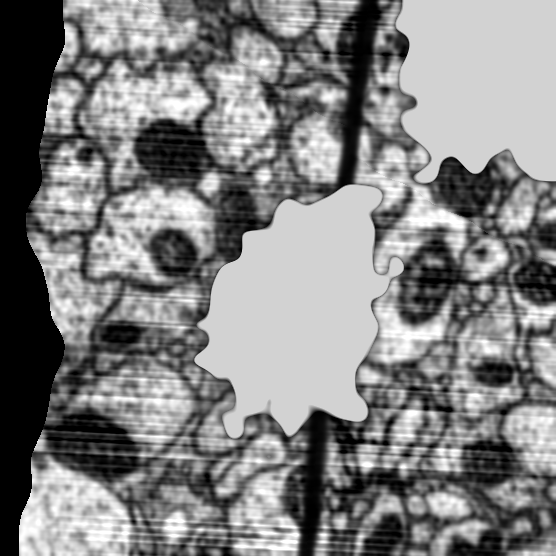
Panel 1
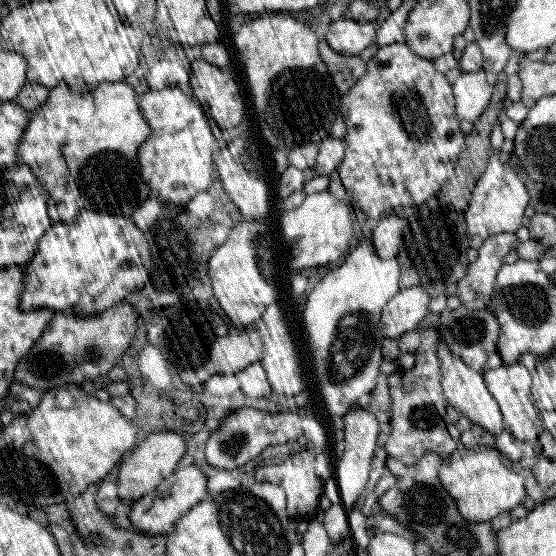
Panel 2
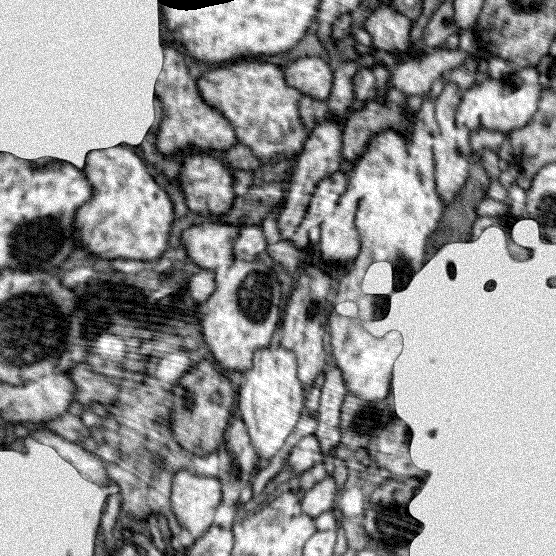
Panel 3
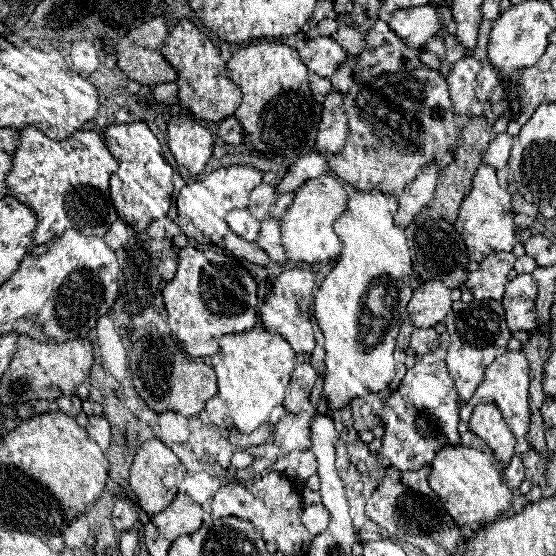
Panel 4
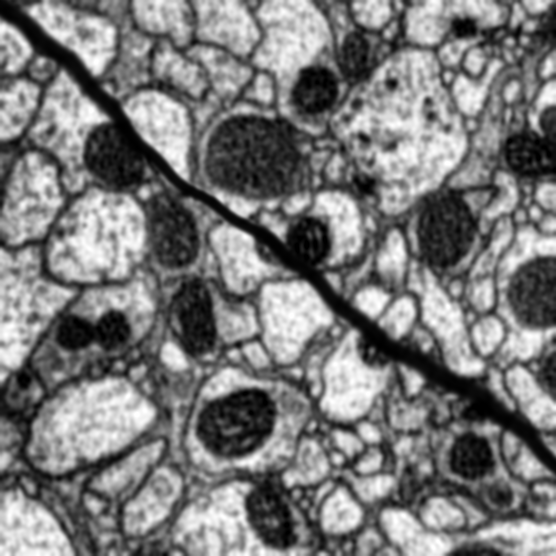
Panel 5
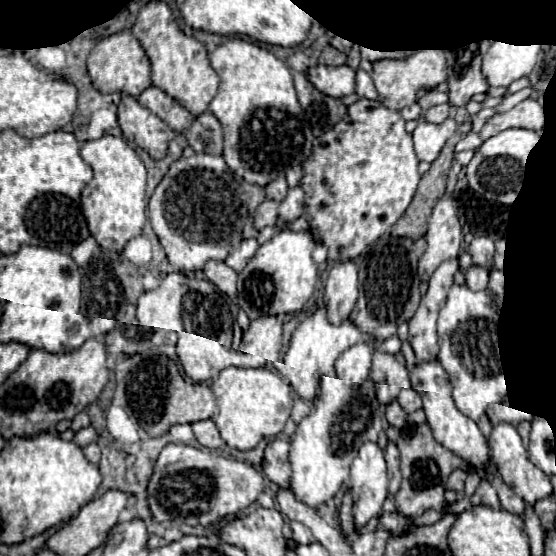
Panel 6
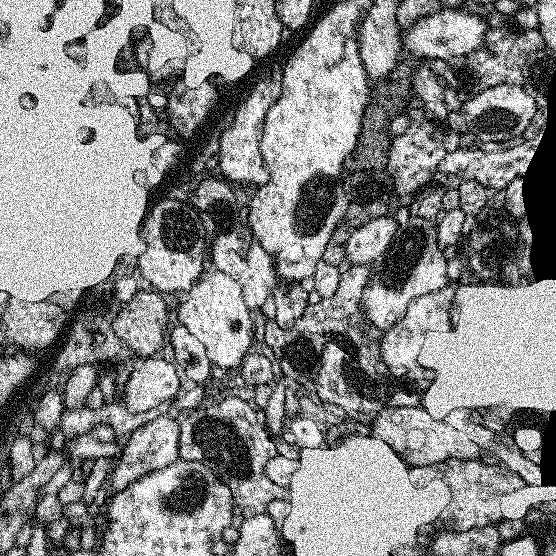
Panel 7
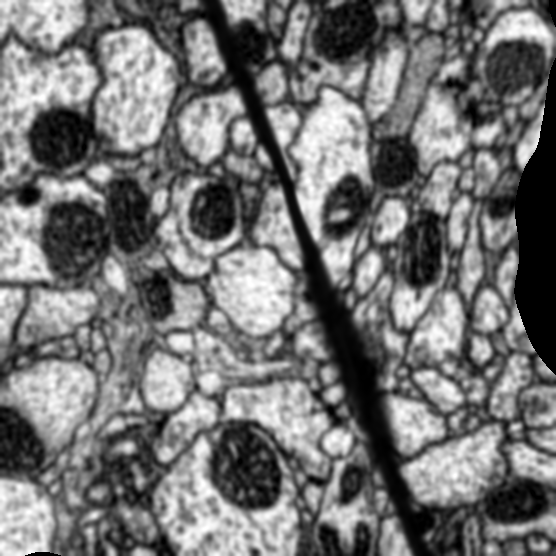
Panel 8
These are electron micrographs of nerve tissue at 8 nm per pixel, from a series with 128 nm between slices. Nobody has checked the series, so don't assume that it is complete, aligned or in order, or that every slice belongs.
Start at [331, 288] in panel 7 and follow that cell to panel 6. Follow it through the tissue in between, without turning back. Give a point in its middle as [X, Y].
[409, 399]

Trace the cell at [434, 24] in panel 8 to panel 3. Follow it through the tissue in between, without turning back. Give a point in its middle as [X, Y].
[490, 159]

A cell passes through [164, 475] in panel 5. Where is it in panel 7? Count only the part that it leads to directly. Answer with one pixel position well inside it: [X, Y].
[154, 446]

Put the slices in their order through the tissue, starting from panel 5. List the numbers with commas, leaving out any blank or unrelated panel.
5, 6, 2, 1, 4, 8, 3, 7

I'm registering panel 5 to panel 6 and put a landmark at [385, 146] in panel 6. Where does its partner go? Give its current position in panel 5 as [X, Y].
[421, 90]

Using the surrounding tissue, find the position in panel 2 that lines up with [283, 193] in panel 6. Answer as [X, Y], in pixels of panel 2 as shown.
[318, 157]

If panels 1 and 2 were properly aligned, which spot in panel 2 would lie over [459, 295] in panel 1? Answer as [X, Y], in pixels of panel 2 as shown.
[383, 342]

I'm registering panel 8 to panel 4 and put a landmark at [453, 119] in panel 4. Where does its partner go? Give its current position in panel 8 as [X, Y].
[413, 42]

